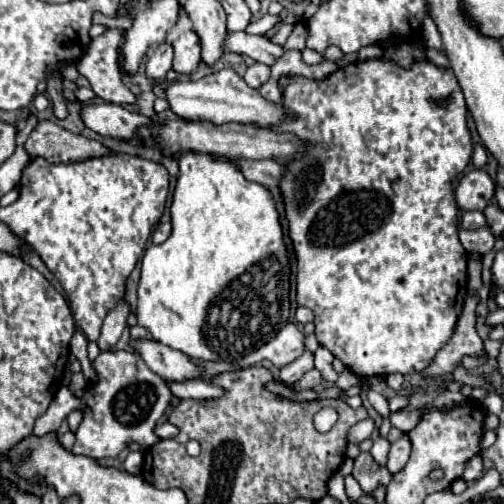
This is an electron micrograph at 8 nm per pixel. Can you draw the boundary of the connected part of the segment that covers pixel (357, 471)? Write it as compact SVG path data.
M361 452L355 458L353 478L361 484L361 490L365 492L365 496L373 496L375 488L389 484L391 472L385 466L379 466L369 452Z

